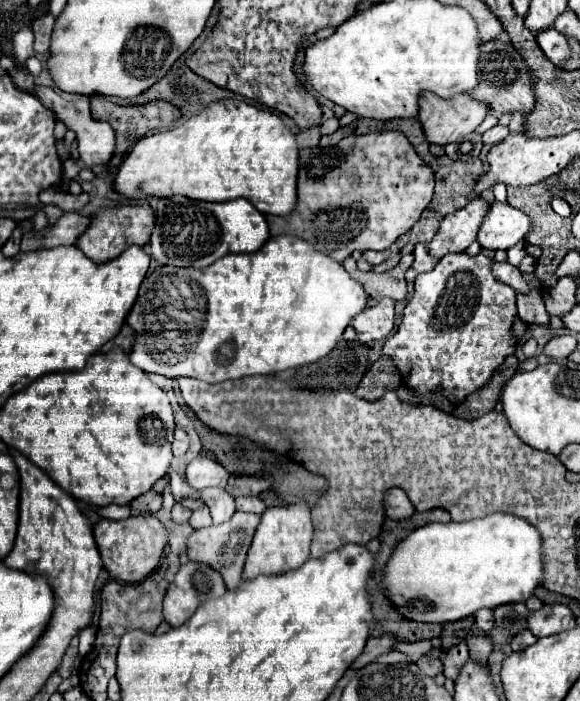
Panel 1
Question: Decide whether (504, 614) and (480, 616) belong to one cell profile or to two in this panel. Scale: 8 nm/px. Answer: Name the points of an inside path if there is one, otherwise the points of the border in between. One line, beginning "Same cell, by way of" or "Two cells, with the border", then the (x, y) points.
Two cells, with the border (486, 634), (488, 632), (491, 632), (492, 628), (494, 628), (494, 610)

